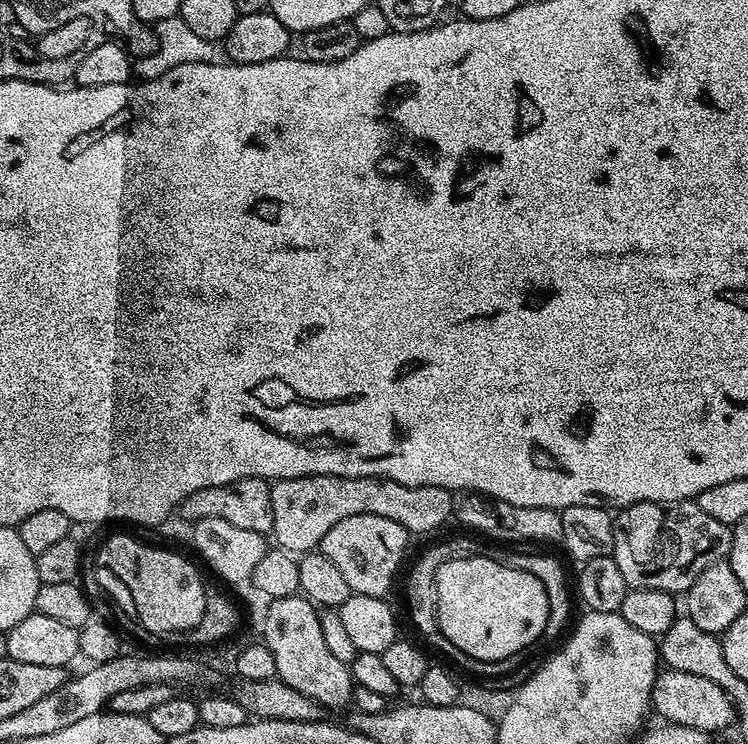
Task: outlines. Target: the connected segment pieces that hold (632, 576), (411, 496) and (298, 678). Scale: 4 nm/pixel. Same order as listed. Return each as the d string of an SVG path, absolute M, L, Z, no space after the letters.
M681 500L679 504L662 504L638 502L621 508L615 513L614 546L612 560L618 562L618 570L622 570L622 578L626 578L629 589L645 588L646 590L662 590L673 594L684 594L706 570L706 566L721 563L732 549L732 528L718 522L710 514L705 514L702 506L690 500Z
M303 476L272 484L274 526L270 536L285 552L303 554L319 549L330 526L354 514L378 514L398 522L410 534L432 532L453 519L451 491L442 486L402 486L375 476Z
M297 594L278 598L267 605L269 608L264 612L264 636L262 642L274 654L274 666L276 667L276 679L281 680L286 686L298 690L298 694L306 694L306 698L313 700L320 705L321 709L344 708L353 703L354 681L349 665L343 664L334 654L330 654L330 649L326 647L326 642L322 638L322 622L320 612L315 604L305 600L303 596Z

